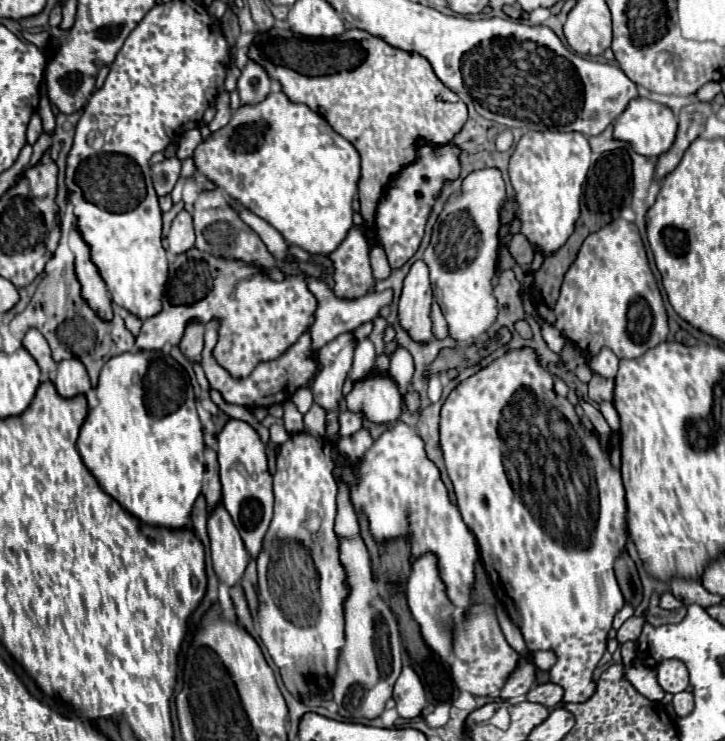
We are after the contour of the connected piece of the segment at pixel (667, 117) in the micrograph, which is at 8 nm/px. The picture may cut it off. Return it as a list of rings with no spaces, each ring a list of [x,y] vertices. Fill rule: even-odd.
[[[634,98],[630,102],[630,106],[616,118],[614,138],[628,142],[634,148],[634,152],[656,160],[660,154],[670,150],[674,136],[676,136],[676,128],[678,128],[678,118],[674,116],[670,106],[658,104],[658,102],[648,100],[648,98]]]

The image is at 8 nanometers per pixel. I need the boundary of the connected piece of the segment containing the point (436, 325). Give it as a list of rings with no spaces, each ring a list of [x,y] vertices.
[[[436,302],[431,307],[431,318],[433,323],[432,331],[435,338],[444,339],[448,335],[447,323]]]

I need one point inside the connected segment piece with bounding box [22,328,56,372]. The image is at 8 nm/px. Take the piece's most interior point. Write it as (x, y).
(34, 342)

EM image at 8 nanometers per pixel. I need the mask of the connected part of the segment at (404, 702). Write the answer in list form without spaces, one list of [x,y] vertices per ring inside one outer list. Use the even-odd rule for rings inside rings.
[[[404,664],[402,674],[394,684],[392,698],[396,700],[398,714],[406,720],[418,718],[422,708],[426,706],[426,694],[422,684],[420,684],[420,678],[416,676],[416,672],[408,664]]]

